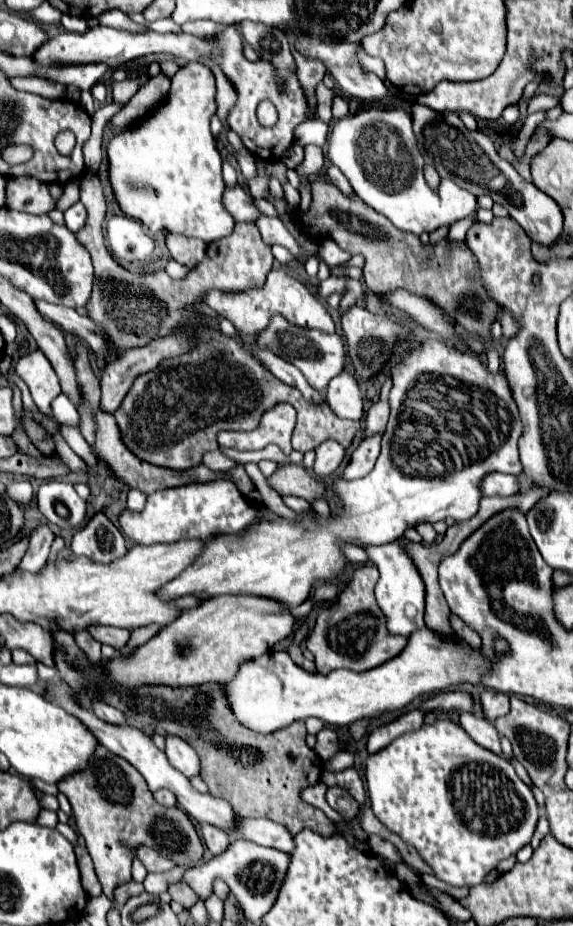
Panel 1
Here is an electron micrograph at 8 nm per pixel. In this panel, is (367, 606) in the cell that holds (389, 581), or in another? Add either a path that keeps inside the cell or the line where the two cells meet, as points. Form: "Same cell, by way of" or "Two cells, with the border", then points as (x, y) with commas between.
Two cells, with the border (370, 562), (377, 566), (380, 573), (379, 580), (374, 588), (374, 594), (379, 607), (387, 618), (388, 630), (393, 635), (409, 637)

